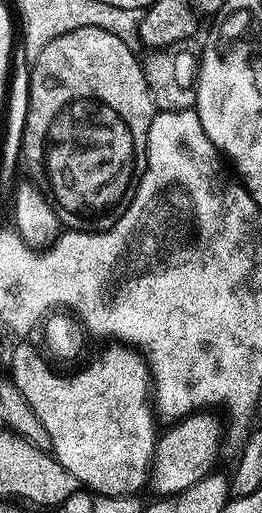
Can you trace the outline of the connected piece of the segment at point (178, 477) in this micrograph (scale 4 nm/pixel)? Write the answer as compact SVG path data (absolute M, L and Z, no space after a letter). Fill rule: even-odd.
M194 413L174 422L170 431L156 436L153 445L153 462L147 476L148 486L153 486L153 495L164 497L174 495L183 489L191 489L195 481L210 474L213 461L217 457L217 449L221 445L223 429L211 413Z

